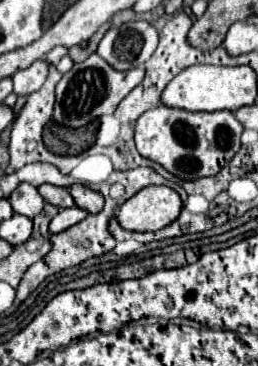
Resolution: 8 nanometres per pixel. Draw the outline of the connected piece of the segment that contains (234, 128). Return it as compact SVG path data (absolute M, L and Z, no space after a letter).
M157 106L137 120L135 146L143 158L161 164L173 176L181 180L197 180L205 176L215 176L239 152L241 132L241 122L229 110L187 112Z

